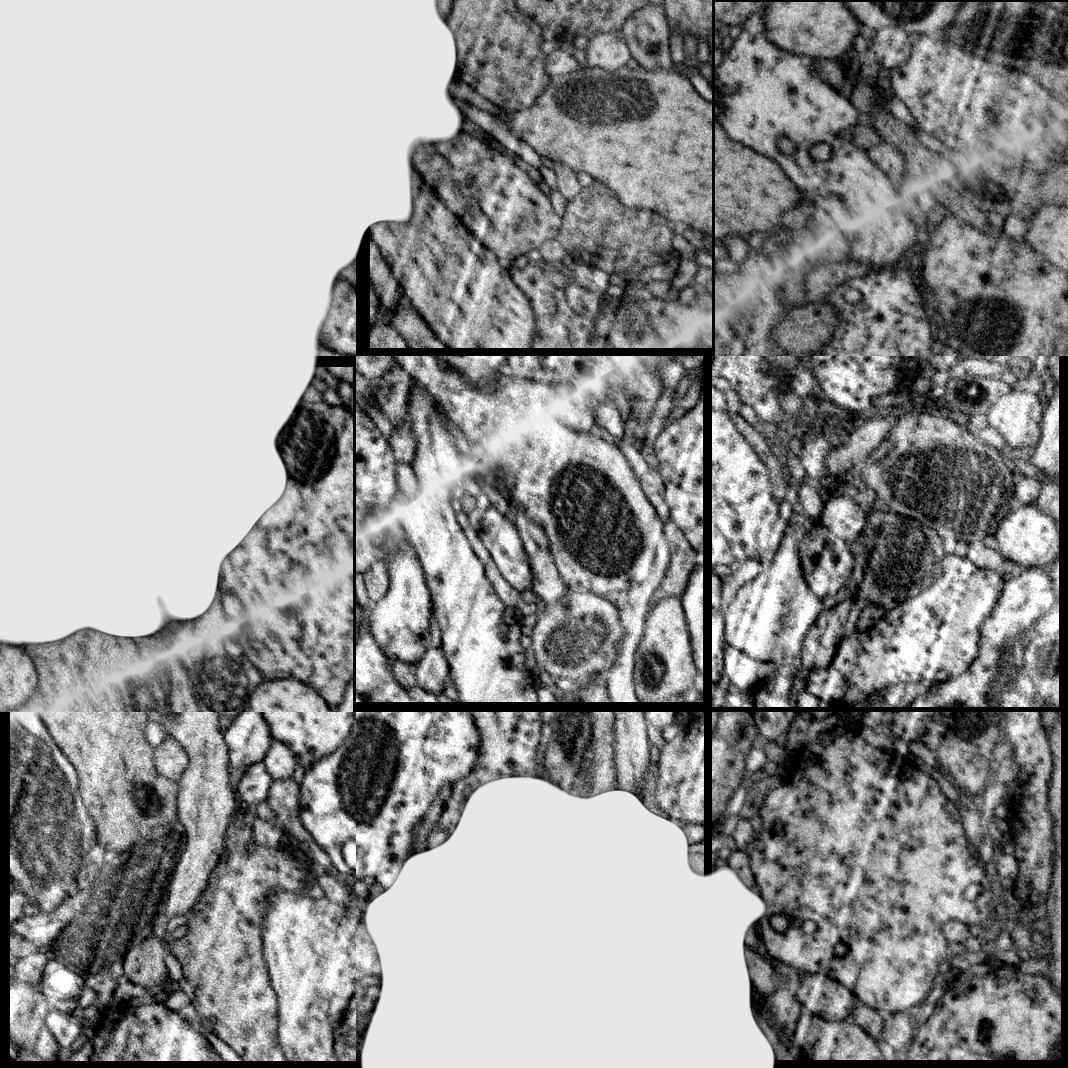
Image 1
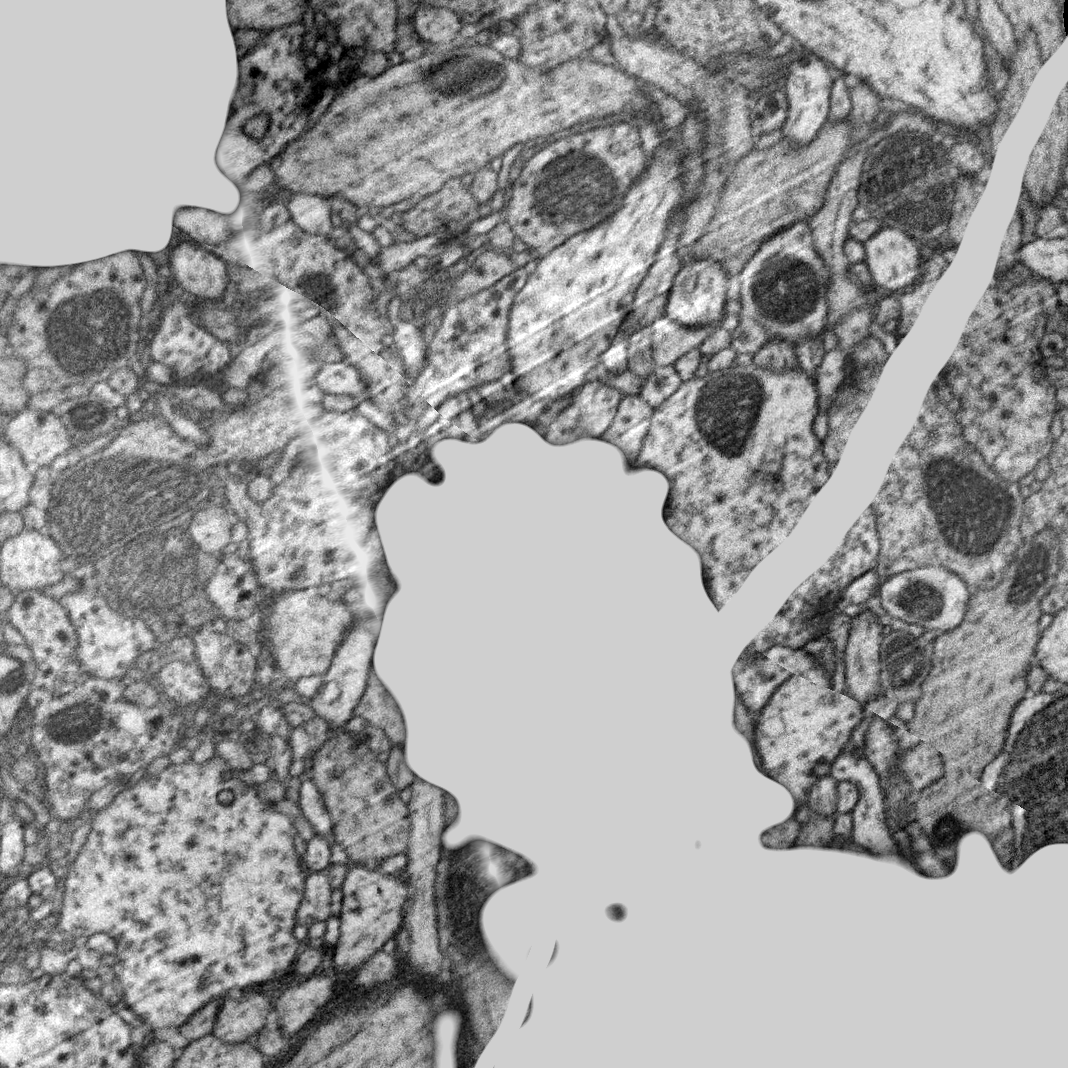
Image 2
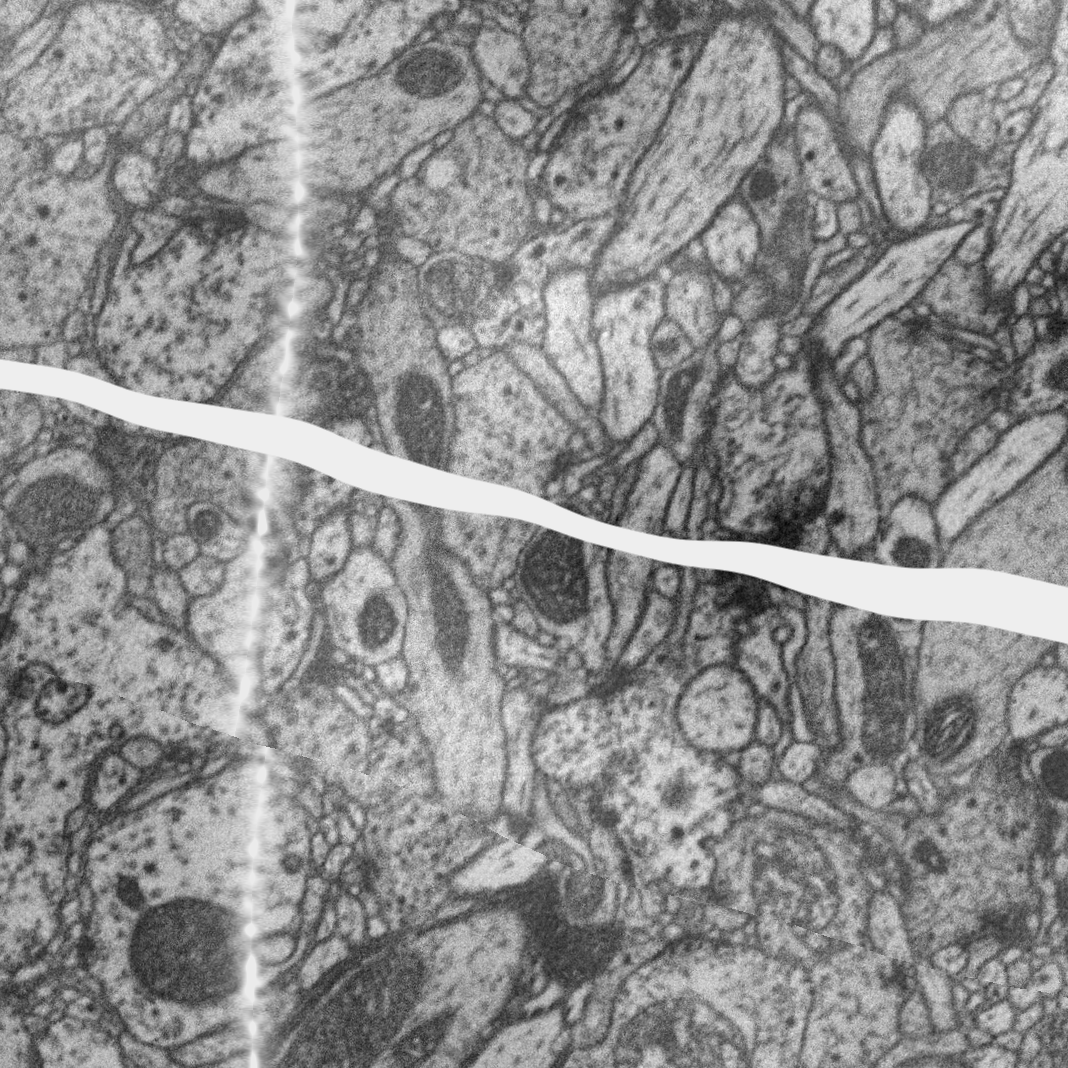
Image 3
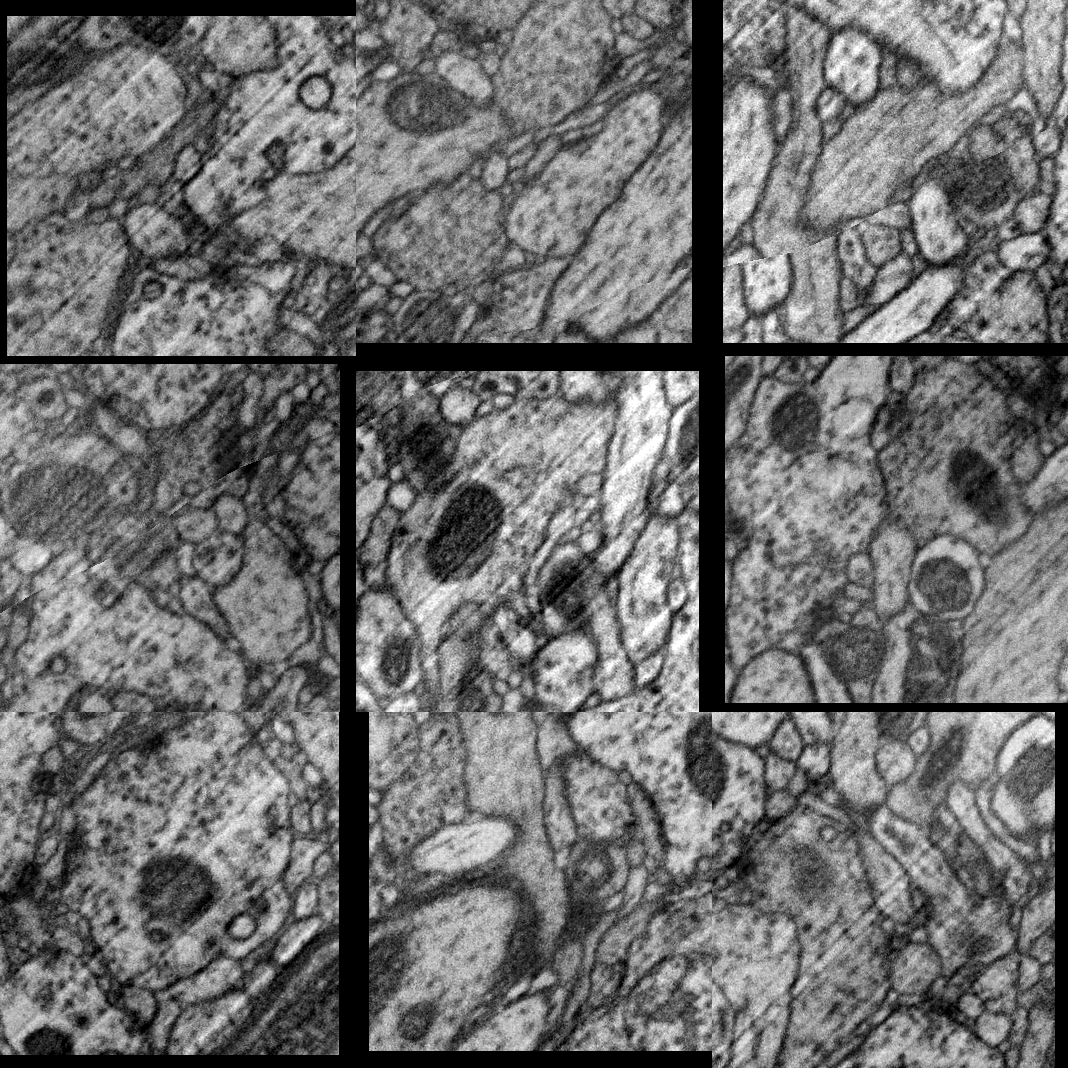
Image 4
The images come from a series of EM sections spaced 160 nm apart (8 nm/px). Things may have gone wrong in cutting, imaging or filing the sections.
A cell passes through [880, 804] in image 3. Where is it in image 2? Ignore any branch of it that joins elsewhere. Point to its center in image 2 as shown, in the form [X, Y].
[922, 766]

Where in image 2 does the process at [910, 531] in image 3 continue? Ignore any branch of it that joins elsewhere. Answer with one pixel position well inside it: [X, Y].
[933, 598]

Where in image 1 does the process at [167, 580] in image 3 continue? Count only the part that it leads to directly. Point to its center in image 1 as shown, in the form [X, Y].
[822, 639]

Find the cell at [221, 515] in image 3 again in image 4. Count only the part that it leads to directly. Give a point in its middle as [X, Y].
[233, 517]

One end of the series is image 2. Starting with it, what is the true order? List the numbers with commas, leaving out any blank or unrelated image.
2, 1, 4, 3

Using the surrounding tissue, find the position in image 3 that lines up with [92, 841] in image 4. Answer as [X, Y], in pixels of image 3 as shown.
[108, 902]

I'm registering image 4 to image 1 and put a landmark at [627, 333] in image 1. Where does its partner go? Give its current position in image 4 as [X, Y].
[432, 338]

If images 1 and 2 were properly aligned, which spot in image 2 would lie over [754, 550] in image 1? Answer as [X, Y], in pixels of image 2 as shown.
[304, 564]

